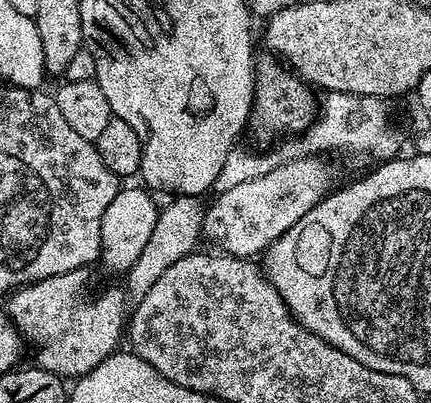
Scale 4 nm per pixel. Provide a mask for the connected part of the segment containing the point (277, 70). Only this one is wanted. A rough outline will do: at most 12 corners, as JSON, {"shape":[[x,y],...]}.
{"shape":[[259,60],[249,126],[262,141],[305,133],[315,90]]}

